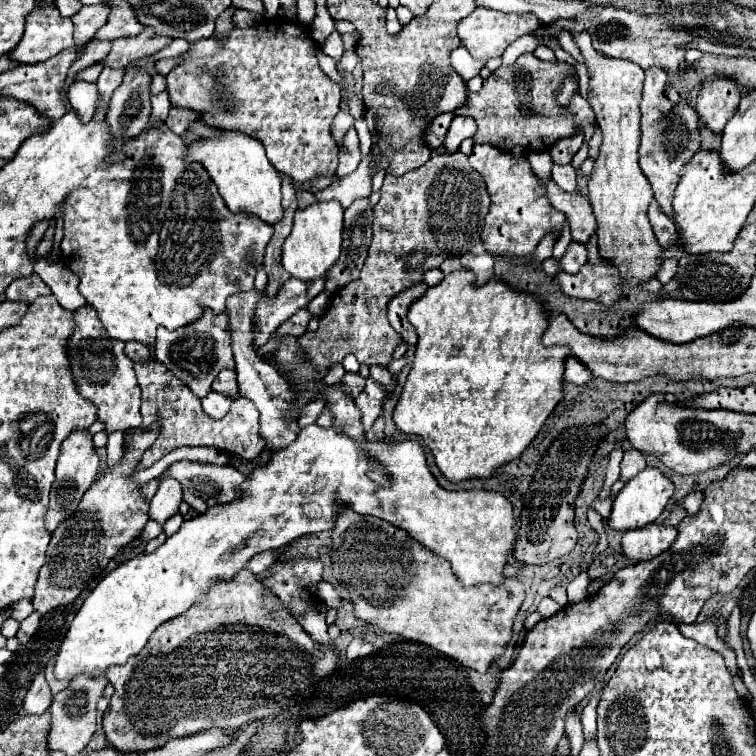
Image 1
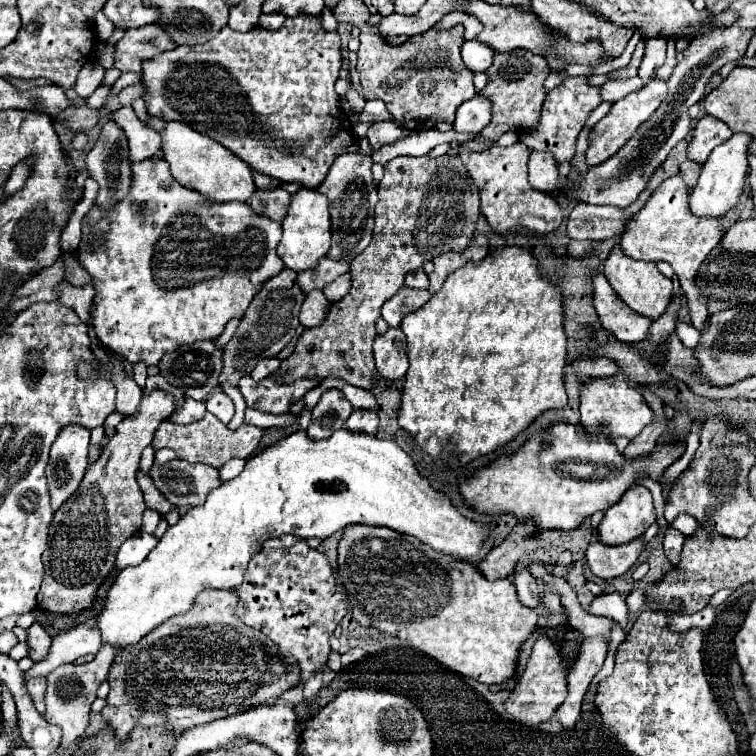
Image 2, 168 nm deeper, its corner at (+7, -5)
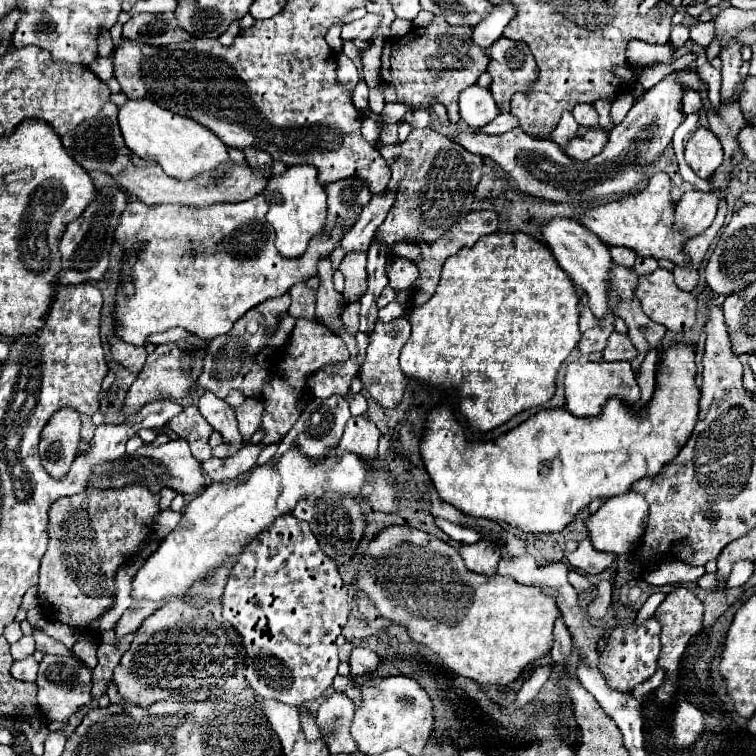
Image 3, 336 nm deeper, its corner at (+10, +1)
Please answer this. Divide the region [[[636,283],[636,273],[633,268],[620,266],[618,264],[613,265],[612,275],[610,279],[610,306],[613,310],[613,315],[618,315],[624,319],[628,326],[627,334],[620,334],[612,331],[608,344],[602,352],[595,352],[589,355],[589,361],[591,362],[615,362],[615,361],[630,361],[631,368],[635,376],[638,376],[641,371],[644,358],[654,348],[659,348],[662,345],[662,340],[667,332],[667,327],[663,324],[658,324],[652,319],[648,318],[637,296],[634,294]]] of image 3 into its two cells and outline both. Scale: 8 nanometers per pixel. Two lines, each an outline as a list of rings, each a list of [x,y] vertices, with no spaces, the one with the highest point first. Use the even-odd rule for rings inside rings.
[[[618,264],[613,265],[612,275],[610,279],[610,306],[613,310],[613,315],[618,315],[620,318],[624,319],[626,325],[628,326],[628,336],[630,341],[638,349],[638,355],[630,361],[631,368],[635,376],[638,376],[641,371],[642,363],[644,358],[651,350],[654,348],[659,348],[662,345],[662,340],[665,337],[664,334],[667,332],[667,327],[663,324],[658,324],[652,319],[648,318],[644,311],[637,296],[634,294],[636,283],[636,273],[634,273],[633,268],[620,266]]]
[[[612,331],[608,344],[602,352],[595,352],[589,355],[591,362],[615,362],[632,361],[638,355],[638,349],[632,342],[628,334],[620,334]]]

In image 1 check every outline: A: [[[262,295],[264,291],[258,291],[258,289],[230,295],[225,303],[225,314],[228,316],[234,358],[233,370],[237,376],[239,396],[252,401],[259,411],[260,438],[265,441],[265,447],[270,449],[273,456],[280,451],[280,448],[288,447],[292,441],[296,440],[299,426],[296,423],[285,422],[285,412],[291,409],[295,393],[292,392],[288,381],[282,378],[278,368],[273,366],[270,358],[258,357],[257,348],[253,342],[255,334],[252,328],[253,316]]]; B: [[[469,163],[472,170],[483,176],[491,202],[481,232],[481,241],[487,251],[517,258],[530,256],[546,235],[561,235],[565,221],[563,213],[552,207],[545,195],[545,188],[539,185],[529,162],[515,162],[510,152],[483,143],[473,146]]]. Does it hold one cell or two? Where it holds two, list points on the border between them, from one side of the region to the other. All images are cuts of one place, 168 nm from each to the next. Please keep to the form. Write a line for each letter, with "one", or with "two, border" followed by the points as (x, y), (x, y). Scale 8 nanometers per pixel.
A: one
B: one

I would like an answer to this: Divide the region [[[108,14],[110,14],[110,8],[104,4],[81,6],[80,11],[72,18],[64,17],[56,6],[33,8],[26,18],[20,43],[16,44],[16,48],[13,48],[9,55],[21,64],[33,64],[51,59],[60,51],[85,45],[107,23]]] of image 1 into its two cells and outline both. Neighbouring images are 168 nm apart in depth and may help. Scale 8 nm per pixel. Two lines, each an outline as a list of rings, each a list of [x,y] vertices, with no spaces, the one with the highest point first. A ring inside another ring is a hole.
[[[104,4],[81,6],[80,11],[71,18],[75,46],[89,43],[95,33],[107,23],[108,14],[110,14],[110,8]]]
[[[49,6],[33,8],[29,12],[20,43],[16,44],[16,48],[13,48],[9,55],[21,64],[33,64],[51,59],[60,51],[69,50],[73,47],[75,47],[75,43],[73,43],[73,22],[71,18],[64,17],[56,6]]]

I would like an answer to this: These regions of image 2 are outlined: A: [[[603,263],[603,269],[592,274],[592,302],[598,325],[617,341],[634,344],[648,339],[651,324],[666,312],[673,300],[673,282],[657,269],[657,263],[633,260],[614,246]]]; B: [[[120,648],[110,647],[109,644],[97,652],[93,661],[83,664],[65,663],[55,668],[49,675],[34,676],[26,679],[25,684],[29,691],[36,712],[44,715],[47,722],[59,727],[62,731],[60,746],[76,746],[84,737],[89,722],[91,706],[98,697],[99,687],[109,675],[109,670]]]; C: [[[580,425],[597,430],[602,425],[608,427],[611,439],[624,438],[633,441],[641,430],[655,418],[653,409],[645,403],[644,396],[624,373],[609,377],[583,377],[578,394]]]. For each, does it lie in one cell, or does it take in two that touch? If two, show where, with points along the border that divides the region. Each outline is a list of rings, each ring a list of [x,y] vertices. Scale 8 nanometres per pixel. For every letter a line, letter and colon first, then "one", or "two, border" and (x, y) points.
A: two, border (603, 269), (606, 280), (612, 289), (635, 311), (653, 320)
B: two, border (46, 677), (44, 696), (44, 714)
C: one

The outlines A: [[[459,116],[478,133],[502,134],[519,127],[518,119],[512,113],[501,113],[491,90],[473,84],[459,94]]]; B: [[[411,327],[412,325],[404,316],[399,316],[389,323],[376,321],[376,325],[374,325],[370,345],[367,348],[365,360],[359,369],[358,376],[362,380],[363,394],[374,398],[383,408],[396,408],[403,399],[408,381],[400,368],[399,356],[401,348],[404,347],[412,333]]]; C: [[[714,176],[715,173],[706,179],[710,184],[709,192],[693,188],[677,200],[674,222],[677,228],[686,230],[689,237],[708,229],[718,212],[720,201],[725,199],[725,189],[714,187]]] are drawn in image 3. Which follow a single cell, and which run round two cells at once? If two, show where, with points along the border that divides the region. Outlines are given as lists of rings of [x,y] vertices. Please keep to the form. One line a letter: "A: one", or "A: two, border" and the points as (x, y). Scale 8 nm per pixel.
A: two, border (501, 113), (488, 121), (475, 129)
B: one
C: one

